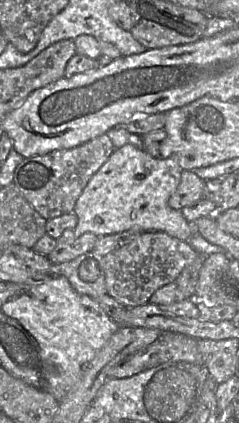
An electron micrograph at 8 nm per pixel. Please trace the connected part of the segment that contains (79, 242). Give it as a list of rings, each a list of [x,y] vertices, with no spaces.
[[[65,230],[57,239],[56,246],[48,255],[52,264],[61,264],[71,261],[78,256],[93,250],[98,236],[93,233],[85,233],[75,237],[74,231]]]

